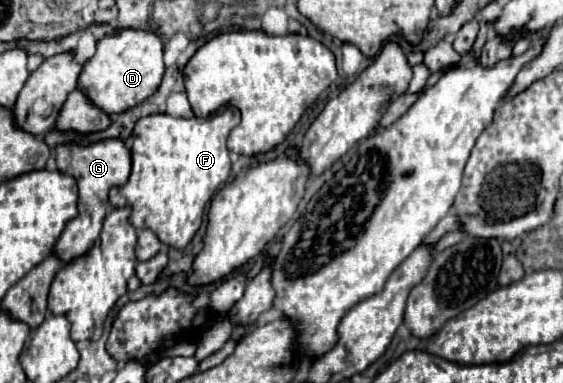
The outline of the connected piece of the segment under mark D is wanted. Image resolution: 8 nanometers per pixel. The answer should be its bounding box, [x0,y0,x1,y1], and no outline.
[77,29,165,115]

